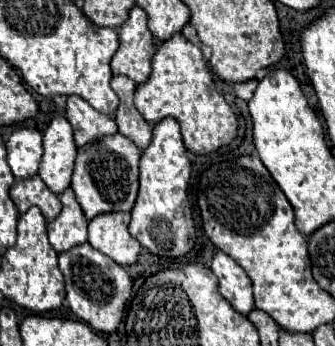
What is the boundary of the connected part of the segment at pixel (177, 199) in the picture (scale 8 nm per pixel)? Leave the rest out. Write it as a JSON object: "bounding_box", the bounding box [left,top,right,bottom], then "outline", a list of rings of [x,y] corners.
{"bounding_box":[130,117,196,257],"outline":[[[172,117],[162,119],[154,127],[152,143],[142,151],[140,159],[140,191],[138,201],[132,209],[130,235],[152,255],[160,257],[184,257],[196,245],[194,219],[188,203],[188,185],[190,185],[192,165],[182,143],[180,125]]]}

